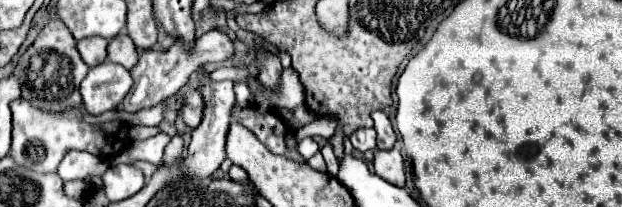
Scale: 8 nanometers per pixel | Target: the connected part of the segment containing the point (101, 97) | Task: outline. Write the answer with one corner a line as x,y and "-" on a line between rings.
104,61
92,67
80,85
86,111
90,115
102,115
116,109
133,83
130,71
116,63

